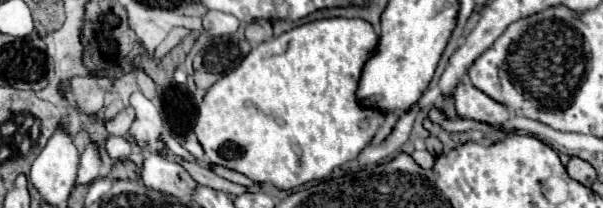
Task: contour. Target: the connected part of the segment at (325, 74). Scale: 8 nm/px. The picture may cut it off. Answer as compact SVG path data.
M361 18L313 20L313 22L301 24L301 26L293 28L293 30L277 36L277 38L269 38L269 40L257 44L233 72L229 72L227 76L217 80L203 96L203 102L199 106L199 118L197 118L197 124L195 124L195 136L197 136L199 144L203 146L207 160L211 164L223 166L227 170L241 172L247 178L251 178L253 182L257 182L257 184L273 184L279 190L291 190L291 188L297 188L297 186L301 186L301 184L305 184L309 180L323 180L323 178L327 178L333 172L333 168L357 158L357 154L369 144L369 140L373 138L373 134L377 132L377 128L385 120L385 116L381 112L361 108L355 102L355 90L357 90L357 84L359 84L359 76L361 76L363 64L373 54L375 46L377 46L377 34L373 32L371 24L361 20Z

